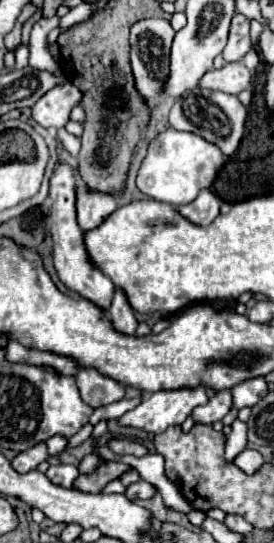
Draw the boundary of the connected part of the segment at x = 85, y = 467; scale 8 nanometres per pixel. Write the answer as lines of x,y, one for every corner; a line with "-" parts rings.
90,454
80,462
80,474
94,474
94,470
98,470
100,464
102,464
102,458
96,454

